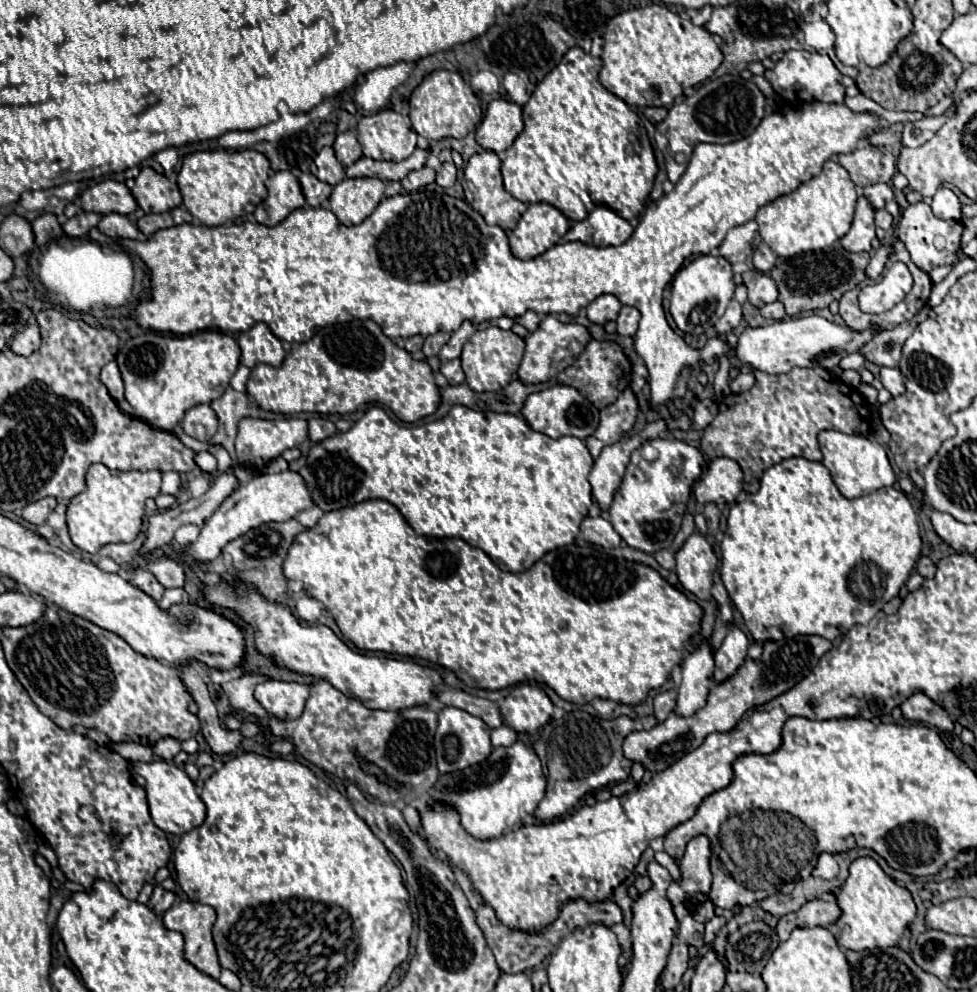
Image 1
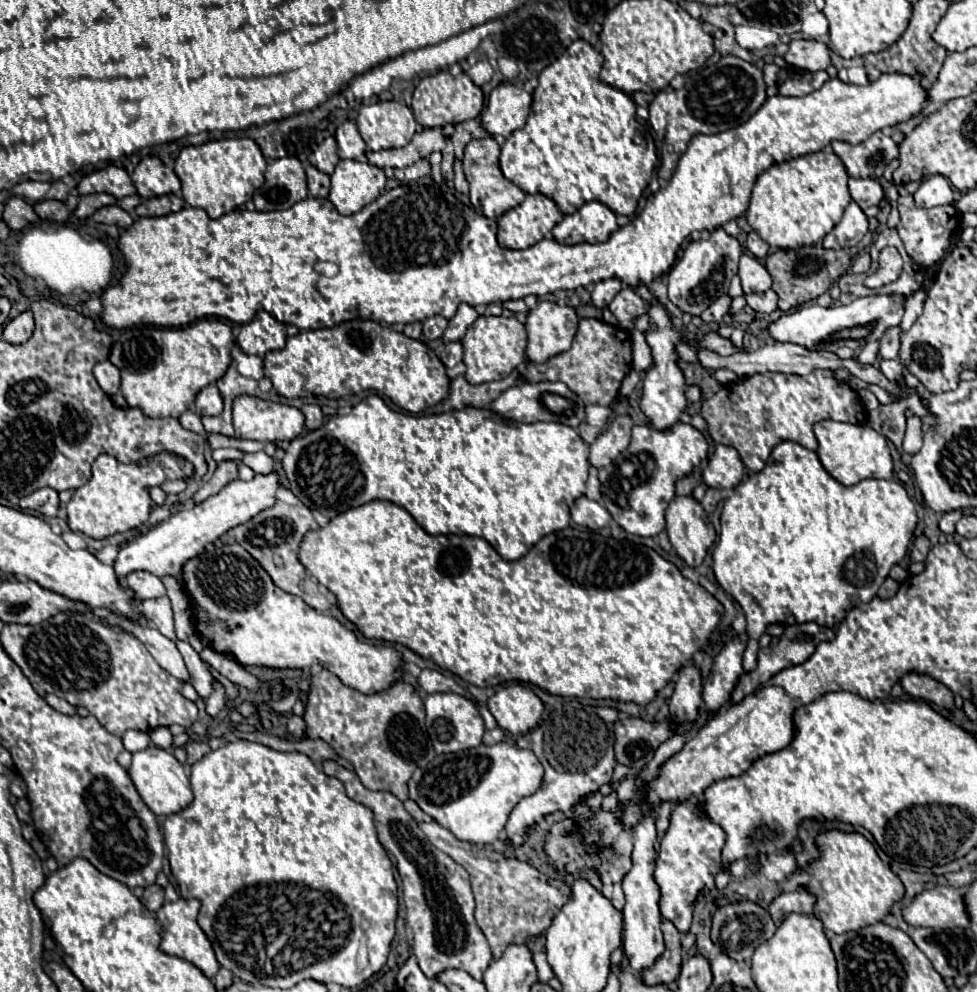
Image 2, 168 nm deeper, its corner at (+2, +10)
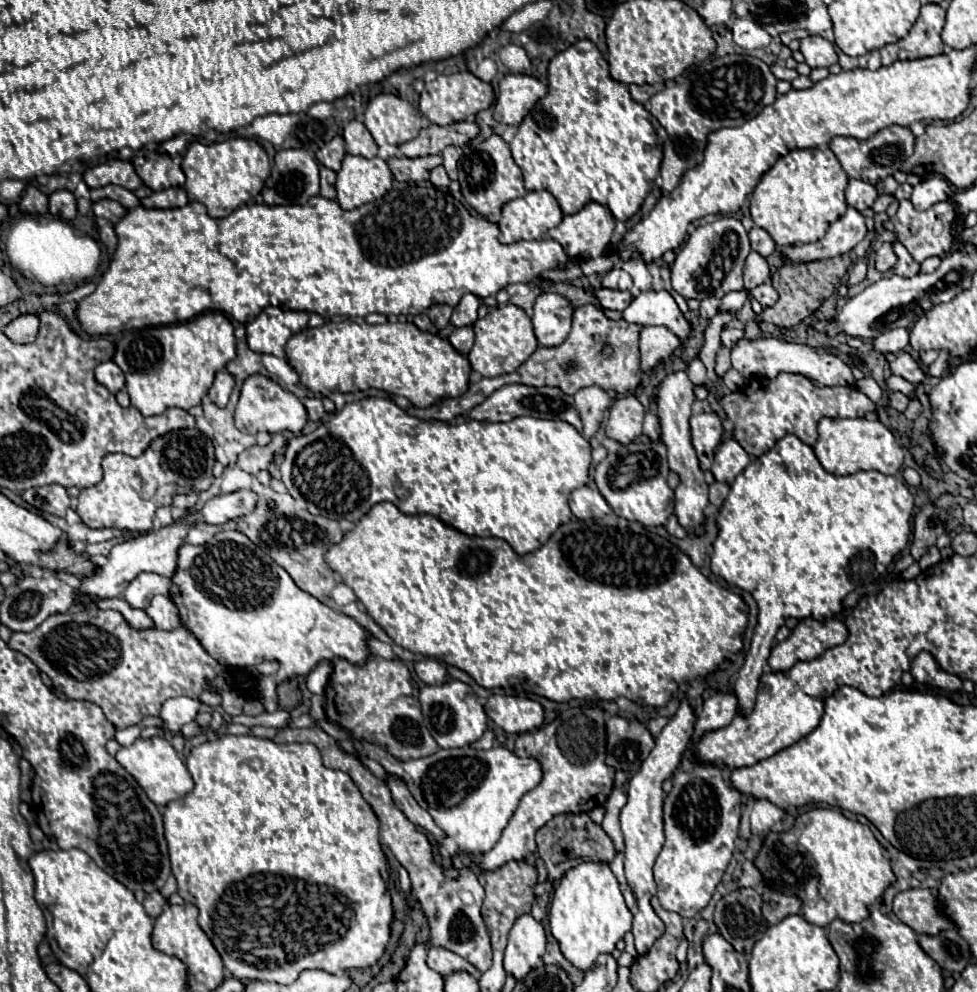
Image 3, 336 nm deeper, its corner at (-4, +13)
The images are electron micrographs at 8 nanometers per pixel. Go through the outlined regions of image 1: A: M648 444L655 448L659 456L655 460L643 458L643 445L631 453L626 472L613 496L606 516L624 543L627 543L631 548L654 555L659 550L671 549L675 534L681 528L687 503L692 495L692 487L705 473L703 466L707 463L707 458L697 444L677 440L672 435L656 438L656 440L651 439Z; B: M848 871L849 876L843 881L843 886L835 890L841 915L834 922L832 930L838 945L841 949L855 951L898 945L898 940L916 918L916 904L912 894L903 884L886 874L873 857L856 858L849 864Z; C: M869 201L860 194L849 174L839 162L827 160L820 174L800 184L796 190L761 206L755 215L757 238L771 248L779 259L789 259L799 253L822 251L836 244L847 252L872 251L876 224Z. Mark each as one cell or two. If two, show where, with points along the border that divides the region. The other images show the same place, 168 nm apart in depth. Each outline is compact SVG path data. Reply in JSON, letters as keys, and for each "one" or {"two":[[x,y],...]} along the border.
{"A":"one","B":"one","C":{"two":[[859,193],[854,205],[850,225],[840,238],[839,243]]}}

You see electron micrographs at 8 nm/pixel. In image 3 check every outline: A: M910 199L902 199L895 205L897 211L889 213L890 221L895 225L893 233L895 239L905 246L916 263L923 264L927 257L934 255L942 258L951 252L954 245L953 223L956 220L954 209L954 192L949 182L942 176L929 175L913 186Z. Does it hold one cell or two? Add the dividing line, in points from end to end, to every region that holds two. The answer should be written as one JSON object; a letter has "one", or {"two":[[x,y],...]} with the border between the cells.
{"A":{"two":[[909,199],[916,210],[925,209],[943,199],[951,200]]}}

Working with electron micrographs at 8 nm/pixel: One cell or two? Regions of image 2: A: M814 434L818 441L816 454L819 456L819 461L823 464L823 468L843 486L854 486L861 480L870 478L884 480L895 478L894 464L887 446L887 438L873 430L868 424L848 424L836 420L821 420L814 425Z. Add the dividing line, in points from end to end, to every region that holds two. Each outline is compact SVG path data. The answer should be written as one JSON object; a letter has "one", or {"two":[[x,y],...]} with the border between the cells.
{"A":"one"}

